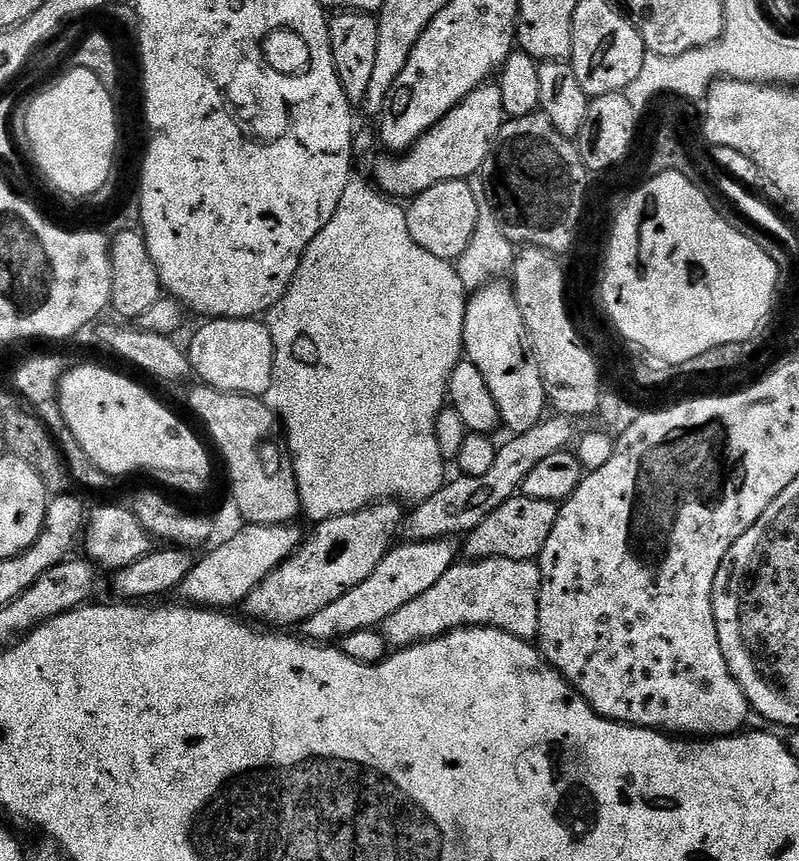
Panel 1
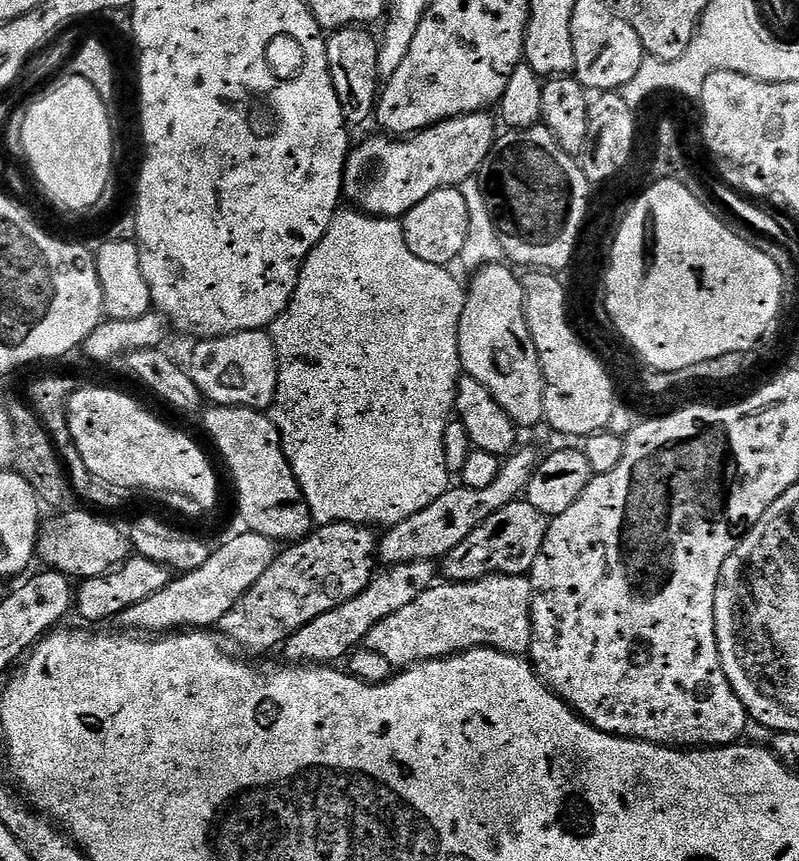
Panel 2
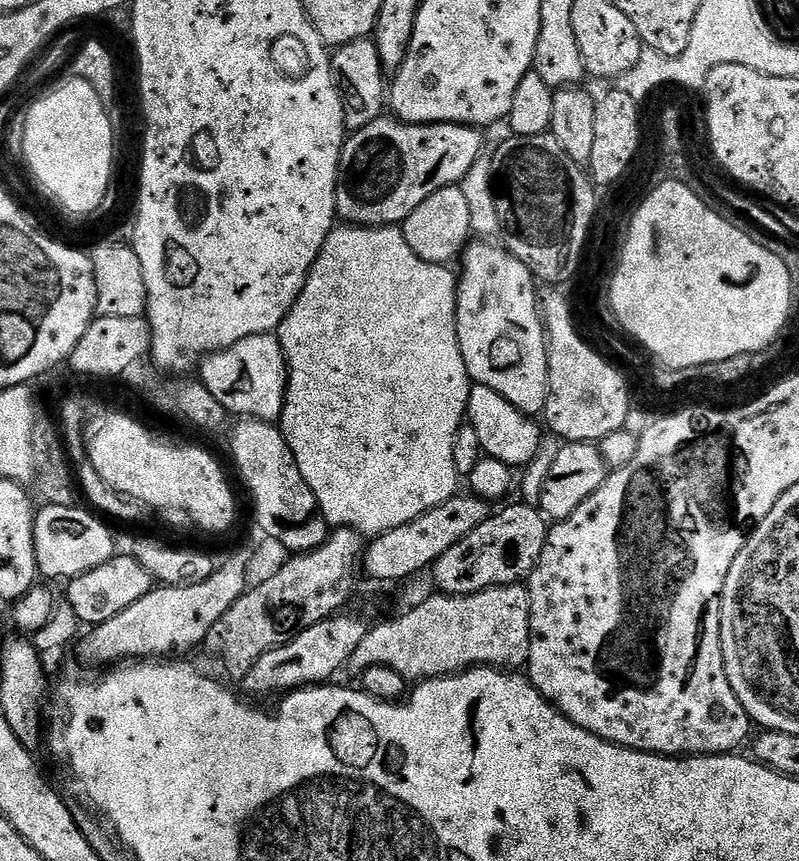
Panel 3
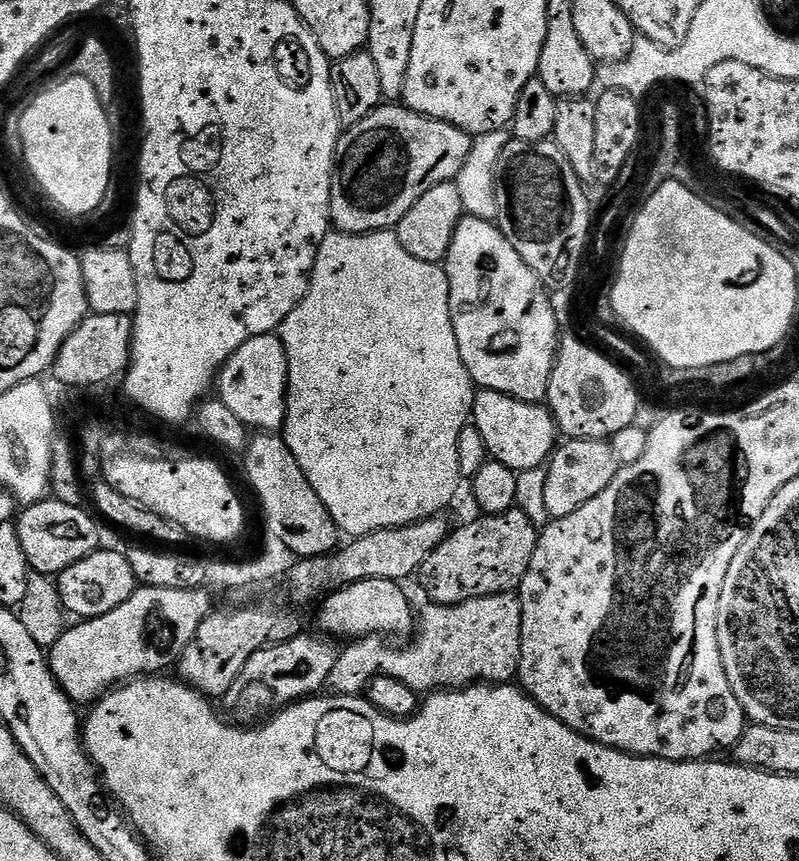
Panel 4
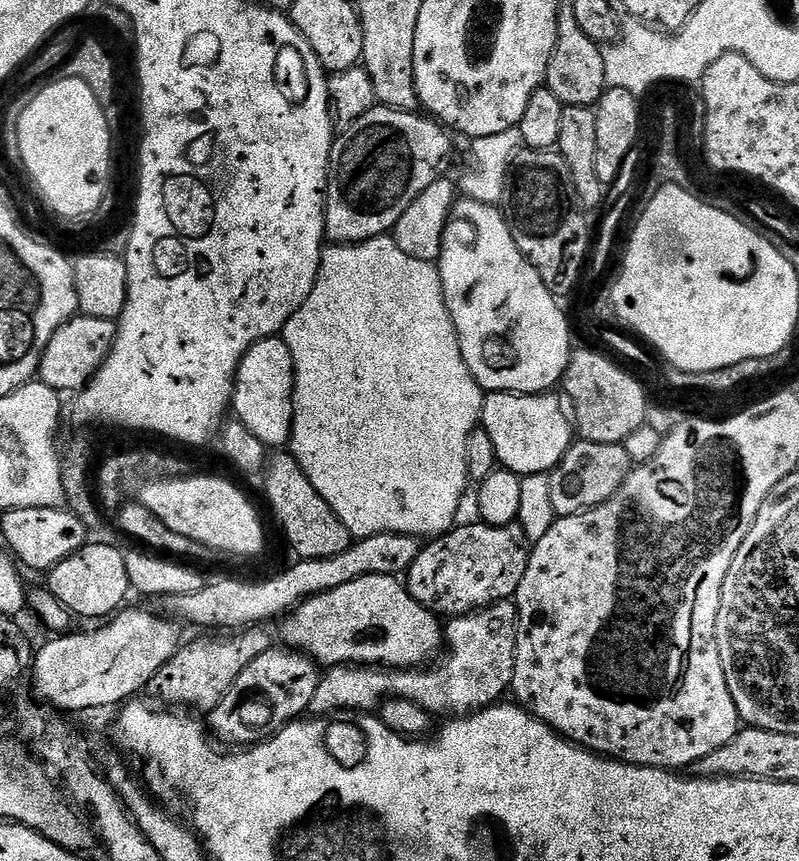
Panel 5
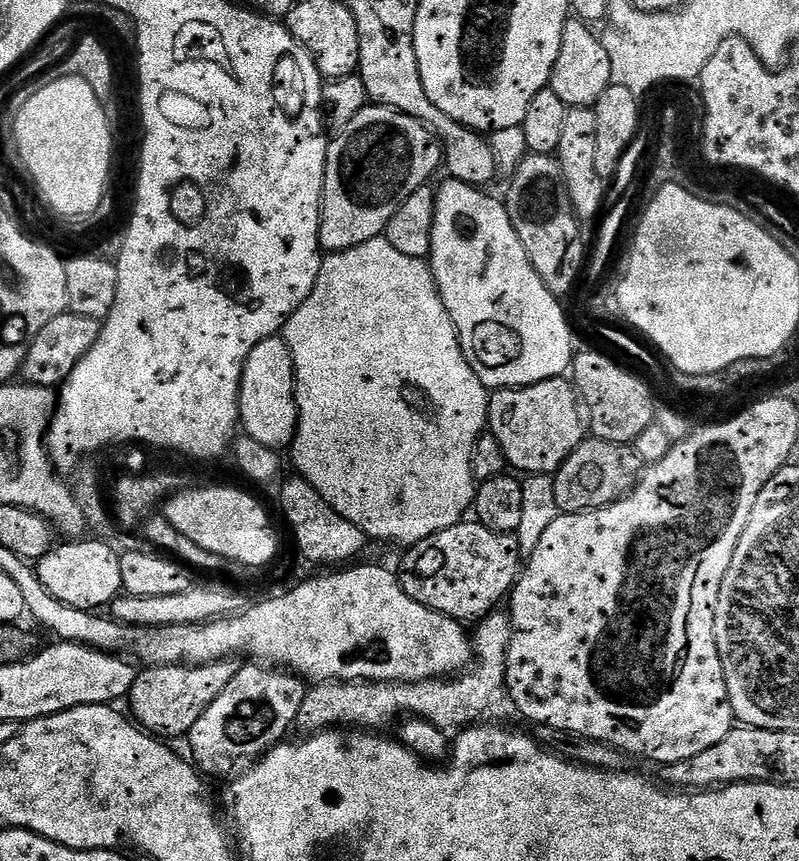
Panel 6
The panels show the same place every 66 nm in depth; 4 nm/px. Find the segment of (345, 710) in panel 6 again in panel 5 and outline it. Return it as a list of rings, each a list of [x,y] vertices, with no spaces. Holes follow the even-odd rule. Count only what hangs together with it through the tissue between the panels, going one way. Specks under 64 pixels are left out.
[[[502,600],[488,608],[469,612],[467,616],[449,619],[444,628],[444,639],[446,651],[443,655],[435,662],[417,669],[383,666],[329,667],[320,677],[318,690],[314,690],[311,715],[324,718],[327,717],[327,712],[340,714],[345,710],[368,714],[379,709],[389,696],[418,702],[422,710],[433,714],[467,714],[497,703],[503,697],[500,695],[511,689],[516,649],[516,606],[512,600]]]

